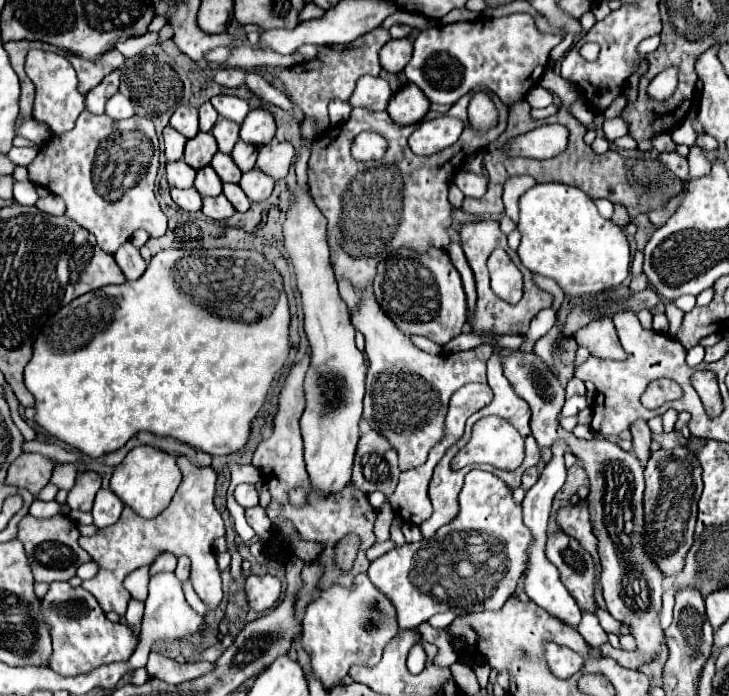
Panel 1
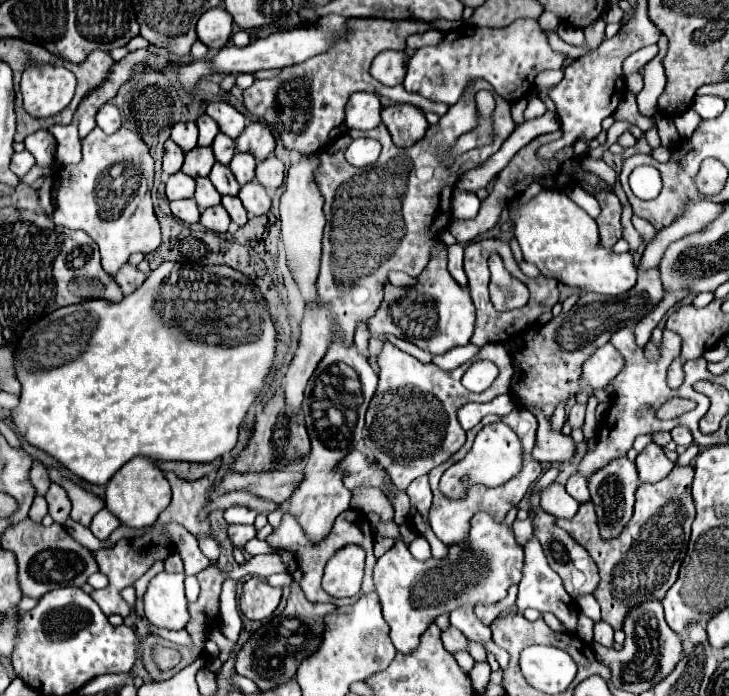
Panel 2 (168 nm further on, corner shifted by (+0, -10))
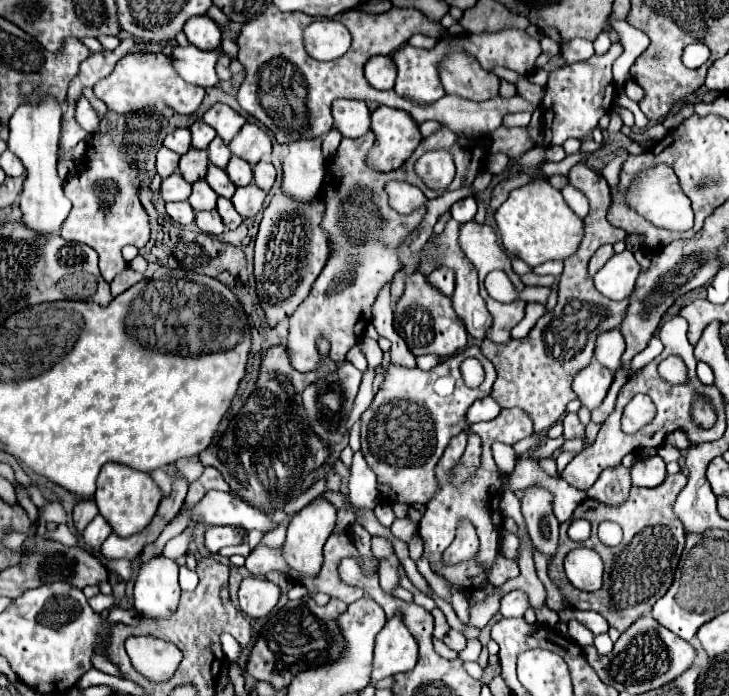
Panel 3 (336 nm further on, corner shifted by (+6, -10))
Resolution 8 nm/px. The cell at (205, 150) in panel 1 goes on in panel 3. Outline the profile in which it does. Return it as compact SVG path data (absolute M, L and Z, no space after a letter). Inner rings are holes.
M190 148L180 158L180 174L190 184L202 180L206 176L206 170L208 170L208 154L206 154L206 150Z

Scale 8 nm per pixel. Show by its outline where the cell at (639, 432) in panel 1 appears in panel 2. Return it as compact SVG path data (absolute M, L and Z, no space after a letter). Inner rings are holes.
M650 442L636 458L638 476L642 482L658 482L670 474L674 462L670 462L656 442Z

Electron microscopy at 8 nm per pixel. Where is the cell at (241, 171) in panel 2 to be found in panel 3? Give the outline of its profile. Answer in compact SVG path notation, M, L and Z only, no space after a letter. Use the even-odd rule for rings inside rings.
M238 156L230 158L226 172L236 186L248 186L252 182L252 166L246 160L240 160Z

